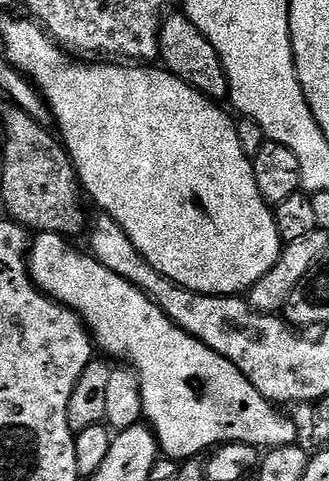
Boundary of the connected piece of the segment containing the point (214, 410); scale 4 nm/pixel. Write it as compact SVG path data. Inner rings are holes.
M43 232L31 239L26 261L32 281L42 293L80 315L95 345L99 349L101 346L109 354L109 359L121 358L124 361L121 363L130 364L131 369L136 371L142 388L144 418L156 436L157 447L169 459L192 460L200 453L203 455L230 442L257 448L297 445L295 424L286 415L279 414L276 411L279 409L265 400L262 392L258 392L258 388L254 388L254 384L250 384L250 380L246 380L246 376L242 376L242 372L238 372L226 356L218 356L218 352L206 348L202 340L191 338L185 330L178 328L178 324L174 324L174 320L170 320L170 316L166 316L166 312L162 312L162 308L158 308L158 304L130 284L130 280L122 280L122 276L110 272L110 268L103 266L91 253L84 251L83 254L68 242L71 241L65 235Z

